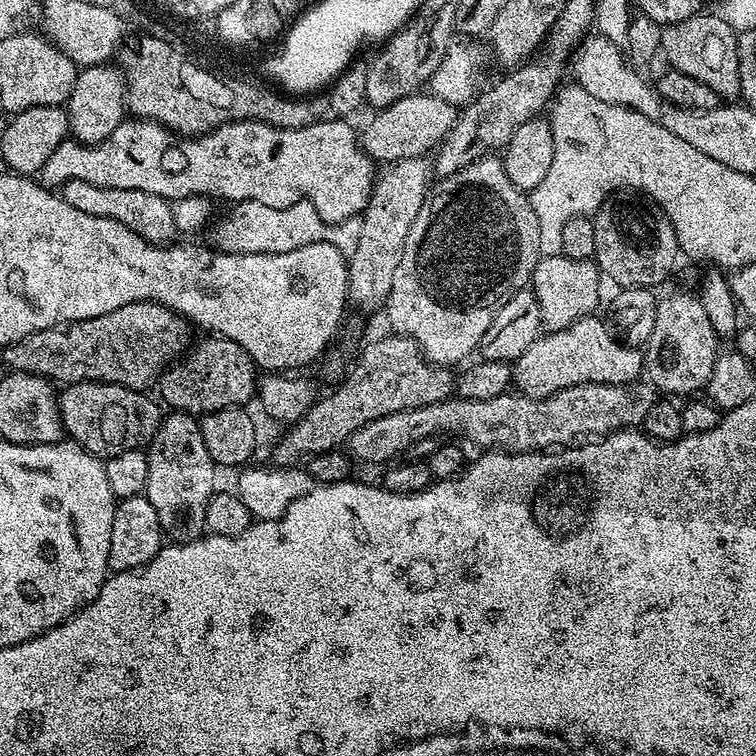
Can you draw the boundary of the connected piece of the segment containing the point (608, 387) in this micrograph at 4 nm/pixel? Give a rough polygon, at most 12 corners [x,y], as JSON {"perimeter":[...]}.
{"perimeter":[[648,382],[552,396],[449,398],[366,422],[357,461],[387,465],[418,442],[560,450],[643,425]]}

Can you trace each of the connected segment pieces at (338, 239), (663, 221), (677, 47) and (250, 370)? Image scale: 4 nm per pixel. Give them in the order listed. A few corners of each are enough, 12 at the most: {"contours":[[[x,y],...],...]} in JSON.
{"contours":[[[242,200],[211,225],[211,247],[282,254],[314,242],[350,254],[359,219],[327,224],[309,200]],[[628,190],[592,216],[594,263],[655,289],[681,259],[670,218]],[[718,14],[662,31],[675,71],[740,96],[737,33]],[[208,334],[164,369],[159,399],[201,417],[258,392],[238,342]]]}

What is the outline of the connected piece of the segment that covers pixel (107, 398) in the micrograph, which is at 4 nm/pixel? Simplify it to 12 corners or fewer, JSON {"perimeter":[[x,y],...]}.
{"perimeter":[[98,380],[59,393],[64,431],[91,456],[147,445],[161,405]]}

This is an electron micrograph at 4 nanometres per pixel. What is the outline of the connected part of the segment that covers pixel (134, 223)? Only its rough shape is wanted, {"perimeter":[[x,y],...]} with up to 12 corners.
{"perimeter":[[68,179],[74,210],[122,222],[143,240],[177,235],[173,205],[146,190]]}

